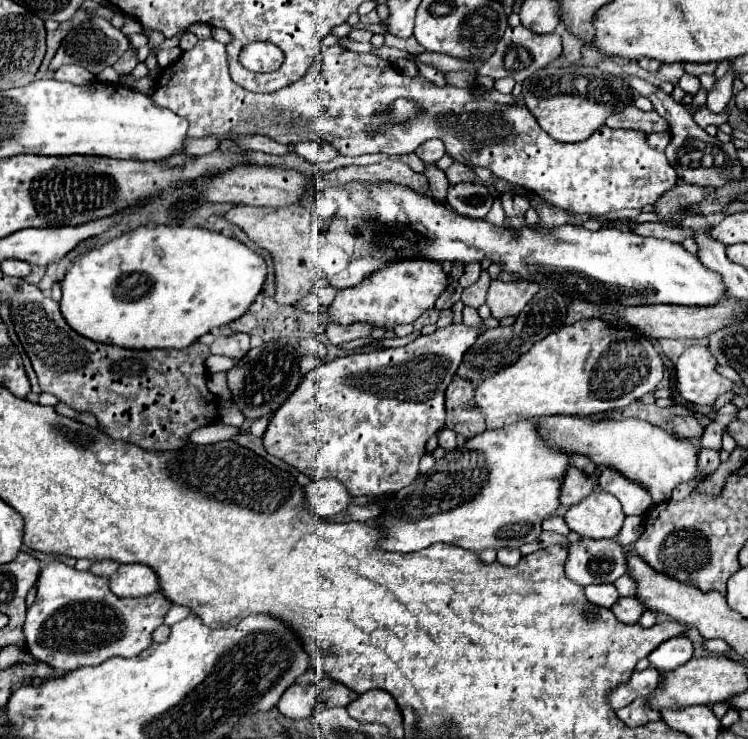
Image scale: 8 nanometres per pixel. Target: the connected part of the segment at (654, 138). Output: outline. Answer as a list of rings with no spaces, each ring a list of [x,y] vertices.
[[[670,131],[652,133],[652,135],[650,135],[650,145],[652,145],[652,147],[658,147],[660,151],[664,151],[670,141],[672,141],[672,133],[670,133]]]

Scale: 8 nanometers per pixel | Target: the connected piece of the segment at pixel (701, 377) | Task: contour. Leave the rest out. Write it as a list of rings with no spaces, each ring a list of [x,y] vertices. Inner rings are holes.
[[[690,345],[682,353],[682,357],[678,359],[678,363],[676,363],[676,387],[678,387],[680,395],[686,401],[694,403],[694,405],[712,405],[718,395],[730,391],[732,389],[732,381],[720,377],[714,371],[716,365],[718,363],[716,363],[716,359],[714,359],[714,355],[712,355],[712,351],[710,351],[708,345]]]

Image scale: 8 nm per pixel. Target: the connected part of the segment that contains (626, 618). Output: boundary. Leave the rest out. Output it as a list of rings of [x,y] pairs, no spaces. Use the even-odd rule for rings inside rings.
[[[620,597],[612,607],[612,613],[620,623],[636,623],[644,611],[646,609],[642,607],[642,603],[632,597]]]

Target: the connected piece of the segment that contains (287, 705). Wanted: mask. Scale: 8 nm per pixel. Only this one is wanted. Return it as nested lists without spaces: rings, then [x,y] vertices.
[[[298,685],[288,687],[278,703],[278,711],[290,719],[308,719],[316,705],[318,687],[316,685]]]

